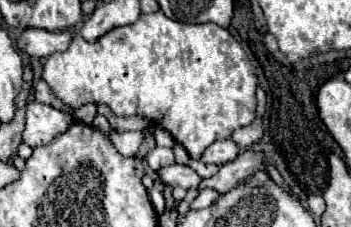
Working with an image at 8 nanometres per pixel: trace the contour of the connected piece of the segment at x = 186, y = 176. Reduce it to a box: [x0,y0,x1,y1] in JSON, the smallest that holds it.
[154,164,200,188]

